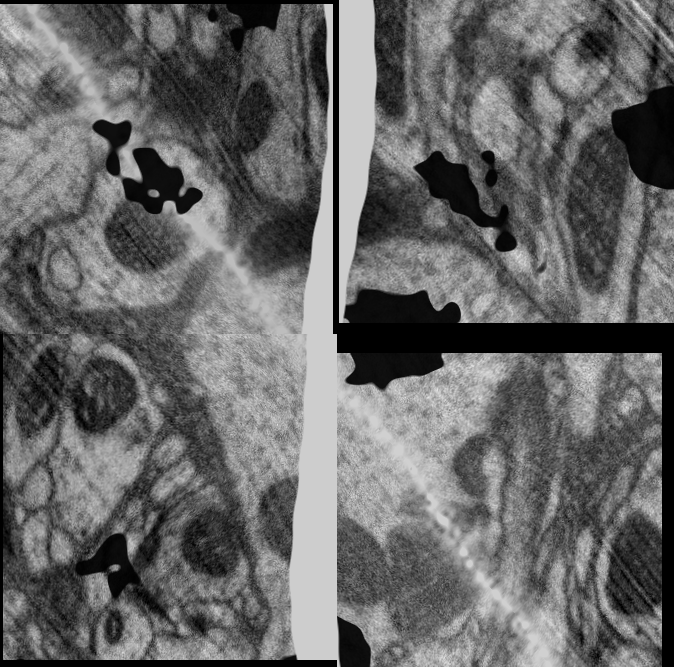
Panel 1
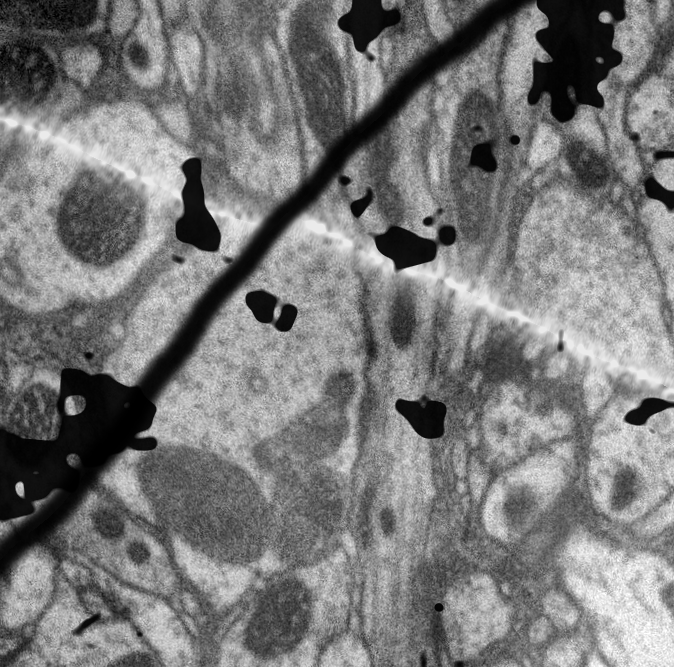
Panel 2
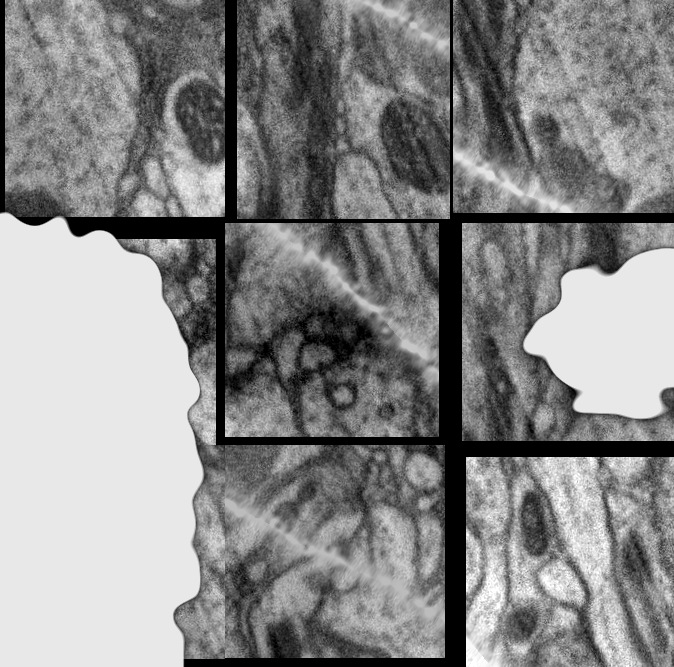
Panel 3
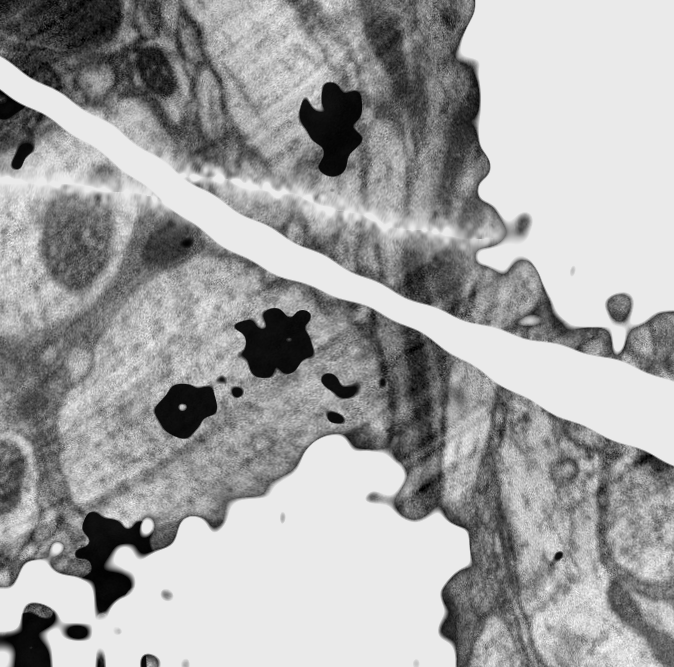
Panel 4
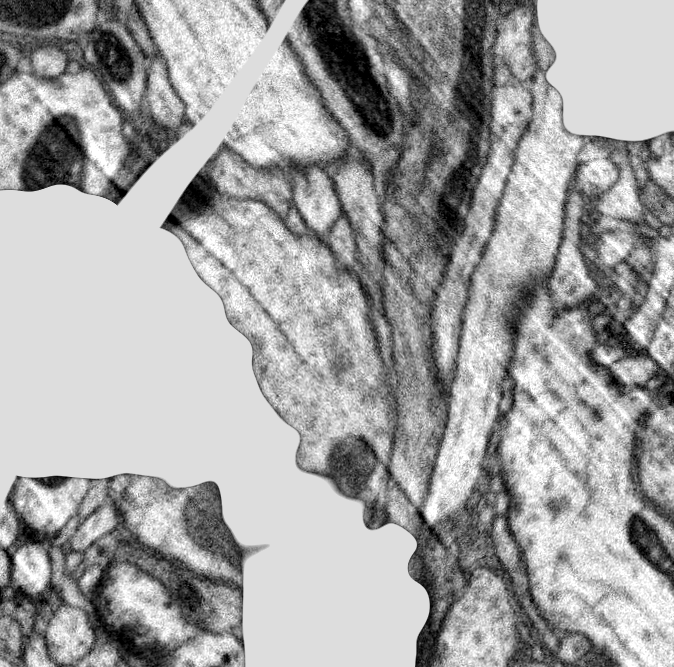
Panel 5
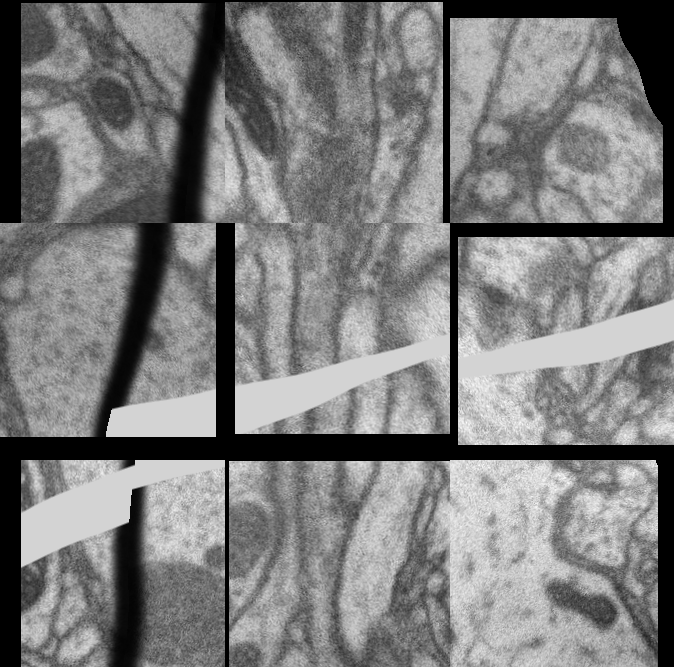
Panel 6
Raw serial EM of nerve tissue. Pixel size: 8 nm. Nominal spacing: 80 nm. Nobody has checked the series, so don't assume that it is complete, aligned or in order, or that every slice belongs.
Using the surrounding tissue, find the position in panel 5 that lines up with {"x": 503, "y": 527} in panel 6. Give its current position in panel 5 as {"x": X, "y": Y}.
{"x": 589, "y": 450}

